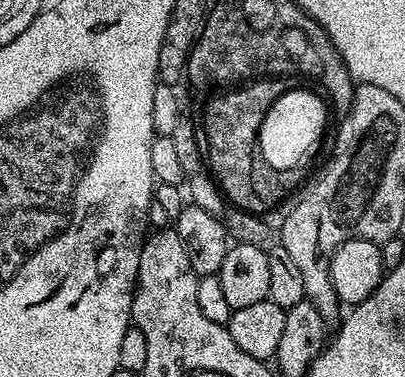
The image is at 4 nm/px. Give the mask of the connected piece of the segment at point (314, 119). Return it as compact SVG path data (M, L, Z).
M287 89L268 109L258 134L258 152L268 161L274 171L285 173L290 171L314 146L326 127L328 104L321 94L314 91L294 91Z

